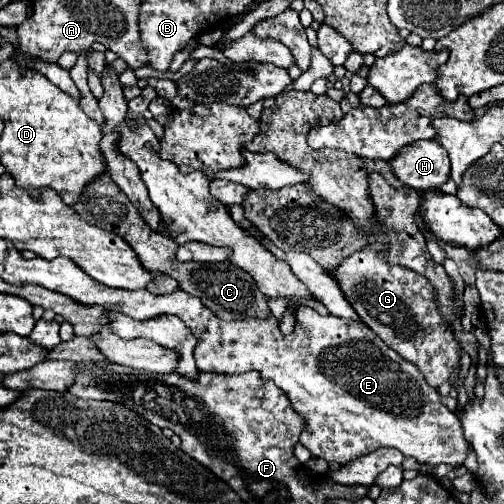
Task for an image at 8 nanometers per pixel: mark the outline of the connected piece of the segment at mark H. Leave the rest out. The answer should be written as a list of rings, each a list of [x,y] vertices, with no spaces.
[[[436,139],[406,145],[390,165],[394,167],[396,177],[416,191],[440,189],[450,177],[446,149]]]

